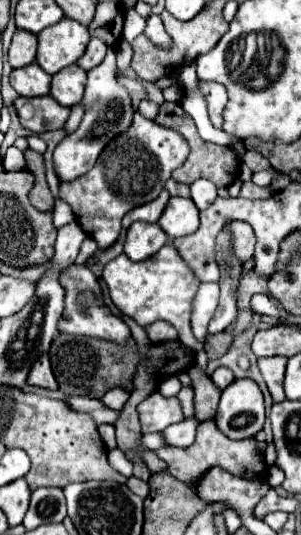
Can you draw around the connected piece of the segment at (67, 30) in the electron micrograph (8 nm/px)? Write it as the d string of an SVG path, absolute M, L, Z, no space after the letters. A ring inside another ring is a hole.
M64 17L56 27L40 31L36 63L44 67L46 73L54 75L64 67L74 65L84 55L88 41L88 29Z

